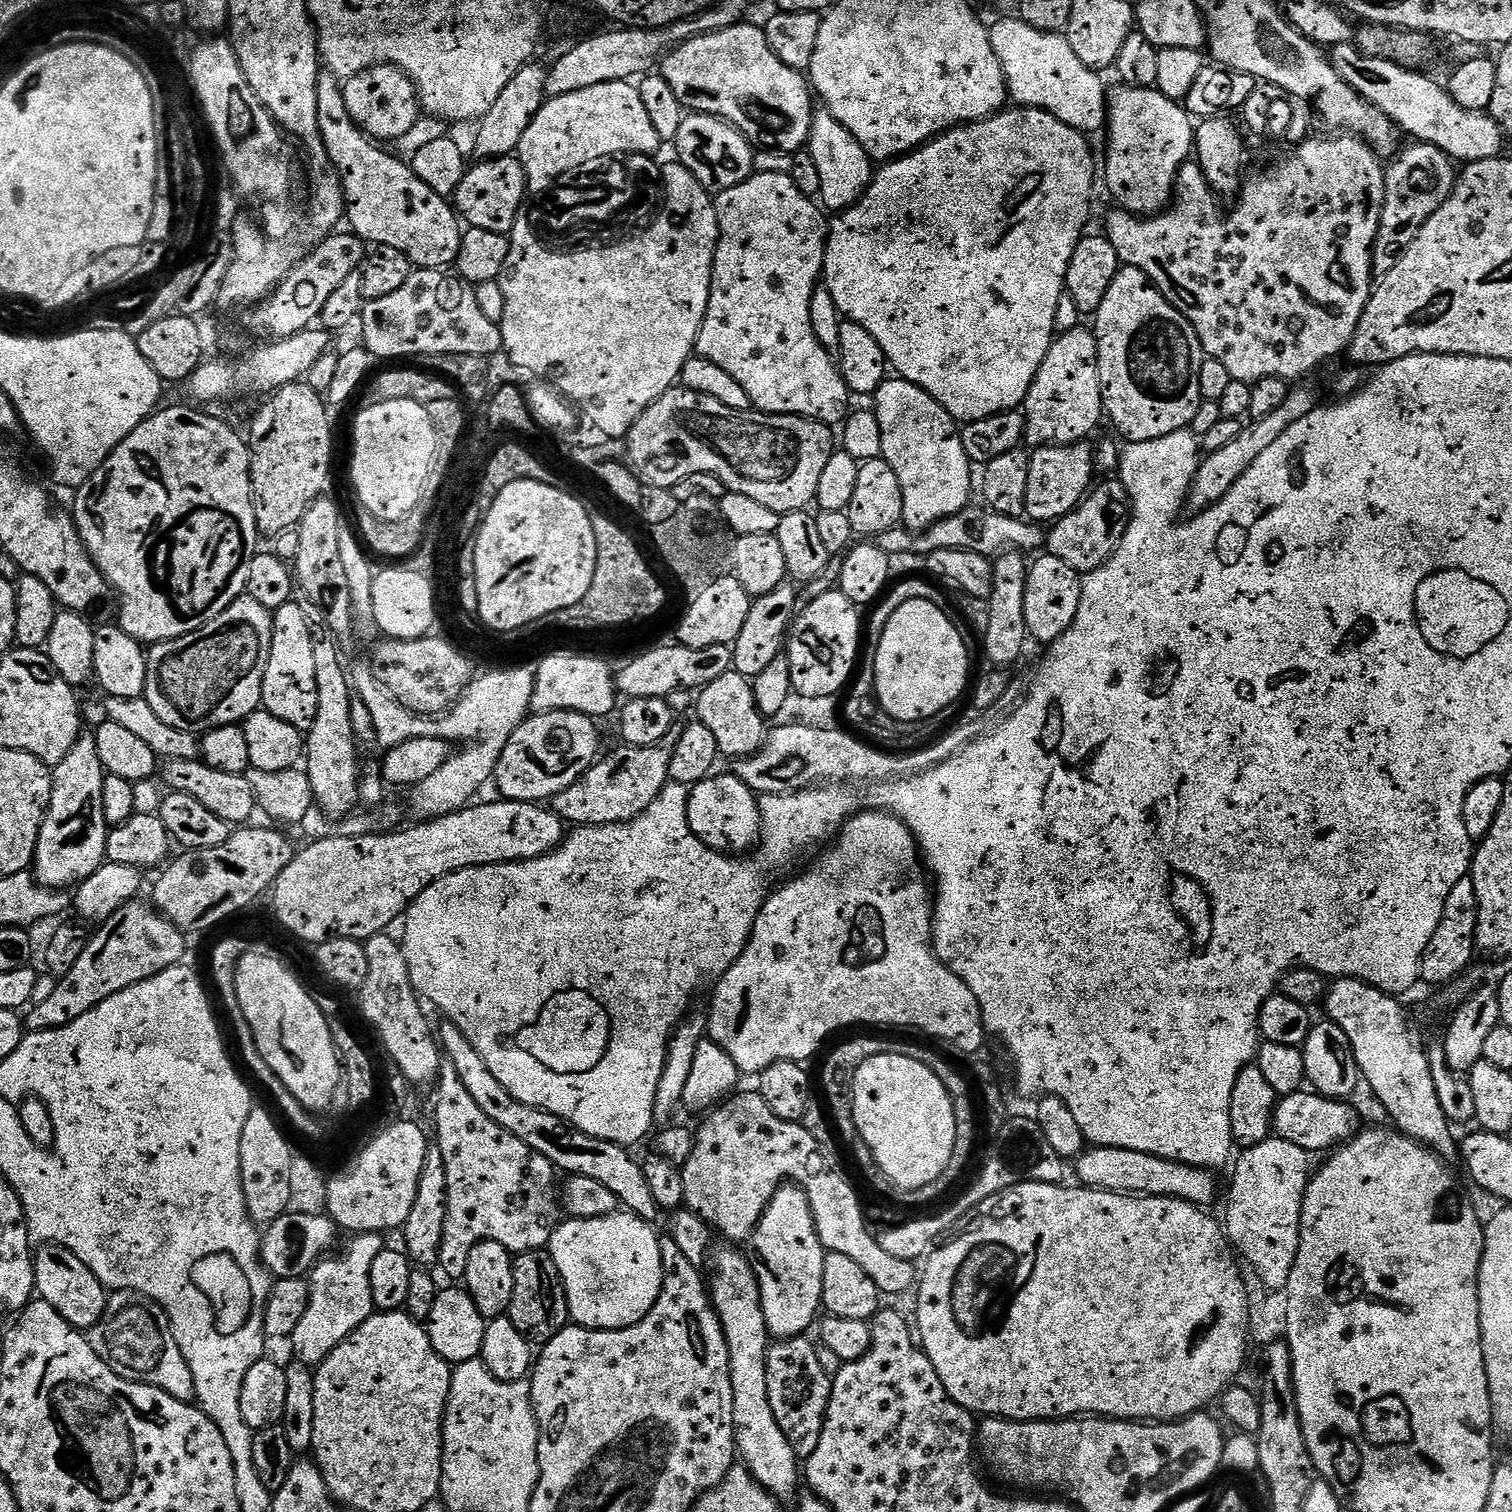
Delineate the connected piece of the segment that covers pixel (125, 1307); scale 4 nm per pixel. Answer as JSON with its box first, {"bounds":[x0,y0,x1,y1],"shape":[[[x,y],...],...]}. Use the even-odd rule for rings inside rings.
{"bounds":[90,1288,195,1402],"shape":[[[129,1288],[113,1291],[108,1297],[102,1318],[90,1329],[90,1339],[94,1354],[98,1354],[102,1362],[111,1366],[114,1374],[160,1388],[166,1394],[185,1402],[195,1397],[190,1366],[182,1350],[178,1350],[172,1323],[168,1321],[164,1307],[141,1292],[131,1292]]]}

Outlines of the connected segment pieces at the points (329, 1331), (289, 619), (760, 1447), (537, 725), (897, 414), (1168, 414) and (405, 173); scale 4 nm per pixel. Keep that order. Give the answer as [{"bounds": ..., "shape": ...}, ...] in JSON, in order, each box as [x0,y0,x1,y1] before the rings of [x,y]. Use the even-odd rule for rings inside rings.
[{"bounds":[290,1232,385,1366],"shape":[[[361,1232],[351,1239],[345,1252],[329,1254],[311,1269],[310,1306],[306,1306],[306,1315],[302,1322],[298,1322],[298,1330],[294,1330],[290,1338],[290,1345],[296,1351],[295,1359],[301,1364],[319,1366],[377,1311],[374,1294],[370,1294],[370,1266],[374,1266],[374,1258],[384,1251],[385,1237],[378,1232]]]},{"bounds":[262,602,318,730],"shape":[[[293,602],[275,609],[272,617],[272,645],[266,678],[262,682],[263,711],[307,730],[318,714],[318,682],[314,680],[314,642],[305,605]]]},{"bounds":[710,1246,802,1502],"shape":[[[724,1246],[724,1248],[715,1253],[714,1256],[714,1268],[716,1264],[716,1273],[713,1274],[712,1280],[710,1276],[710,1295],[712,1298],[712,1307],[715,1308],[718,1318],[720,1319],[720,1325],[724,1331],[724,1337],[728,1343],[728,1353],[730,1354],[730,1382],[732,1383],[732,1389],[734,1390],[734,1434],[736,1435],[736,1451],[739,1459],[742,1461],[743,1467],[748,1469],[748,1473],[753,1476],[754,1479],[764,1487],[767,1492],[775,1499],[781,1502],[787,1502],[792,1495],[797,1495],[796,1487],[802,1484],[802,1468],[796,1459],[794,1450],[790,1450],[790,1442],[786,1442],[786,1434],[782,1434],[781,1428],[778,1427],[778,1421],[774,1419],[774,1410],[770,1410],[770,1394],[766,1390],[766,1358],[768,1357],[768,1350],[770,1347],[770,1337],[768,1334],[768,1327],[766,1326],[766,1314],[762,1314],[762,1298],[760,1297],[760,1287],[756,1281],[756,1275],[752,1269],[751,1259],[747,1255],[744,1256],[740,1252],[735,1252],[735,1247]]]},{"bounds":[494,712,601,802],"shape":[[[541,712],[527,717],[513,732],[506,742],[497,764],[494,787],[499,795],[506,800],[522,800],[525,802],[548,802],[552,797],[562,794],[566,786],[574,786],[582,774],[596,763],[601,755],[600,732],[596,729],[597,721],[581,712]]]},{"bounds":[874,378,974,532],"shape":[[[885,378],[874,393],[875,400],[878,426],[882,426],[882,458],[902,485],[903,527],[922,532],[969,507],[974,465],[962,446],[958,421],[909,380]]]},{"bounds":[1094,267,1205,442],"shape":[[[1121,267],[1120,273],[1110,282],[1110,290],[1106,290],[1106,298],[1102,298],[1102,306],[1098,306],[1094,317],[1094,331],[1098,342],[1098,366],[1100,367],[1100,381],[1102,382],[1102,398],[1104,399],[1104,411],[1107,419],[1112,419],[1112,424],[1125,437],[1128,442],[1146,442],[1154,438],[1166,438],[1166,434],[1174,434],[1178,430],[1188,428],[1192,419],[1198,414],[1200,399],[1200,387],[1198,386],[1198,370],[1202,370],[1202,362],[1205,360],[1204,348],[1200,345],[1198,334],[1194,326],[1174,305],[1158,291],[1151,278],[1142,270]]]},{"bounds":[318,70,462,270],"shape":[[[331,70],[321,71],[318,78],[318,130],[331,167],[344,188],[346,220],[352,223],[350,228],[355,235],[372,246],[394,246],[394,250],[402,250],[416,268],[444,270],[455,265],[462,235],[462,221],[455,207],[445,197],[434,194],[434,190],[430,190],[430,186],[426,186],[399,155],[383,152],[380,149],[383,147],[356,125],[346,106],[341,77]]]}]

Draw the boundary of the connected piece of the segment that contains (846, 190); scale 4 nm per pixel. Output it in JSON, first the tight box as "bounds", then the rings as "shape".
{"bounds":[806,110,872,214],"shape":[[[826,110],[817,111],[812,117],[812,133],[806,151],[818,166],[818,174],[822,177],[818,200],[829,213],[839,214],[844,209],[855,206],[872,184],[872,157],[866,154],[866,150],[862,150],[858,138],[854,138],[854,134],[850,134],[850,130],[846,130],[846,126],[842,126],[842,122],[838,122],[838,118],[834,118]]]}

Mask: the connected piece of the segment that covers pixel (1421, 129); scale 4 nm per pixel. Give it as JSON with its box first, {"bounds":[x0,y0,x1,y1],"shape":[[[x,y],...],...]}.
{"bounds":[1330,43,1506,161],"shape":[[[1355,43],[1334,44],[1330,48],[1332,65],[1347,84],[1354,86],[1359,96],[1369,100],[1386,114],[1401,133],[1412,135],[1413,141],[1438,146],[1453,161],[1494,160],[1501,155],[1506,133],[1487,111],[1466,110],[1454,102],[1447,87],[1431,80],[1420,70],[1403,68],[1386,58],[1374,58],[1360,51]]]}

